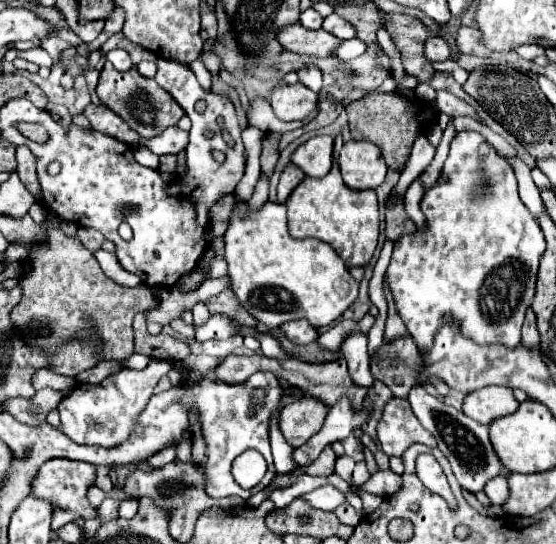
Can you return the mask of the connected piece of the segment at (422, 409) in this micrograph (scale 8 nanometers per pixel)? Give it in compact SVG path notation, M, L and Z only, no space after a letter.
M424 386L414 387L408 396L408 401L415 417L435 437L437 447L449 459L453 473L465 491L479 493L479 491L483 491L487 481L491 481L493 477L497 477L497 475L507 477L509 475L509 471L503 467L503 463L499 461L499 457L489 441L489 427L487 425L481 425L475 419L469 419L465 413L457 411L455 407L449 407L443 401L431 397L425 391Z

